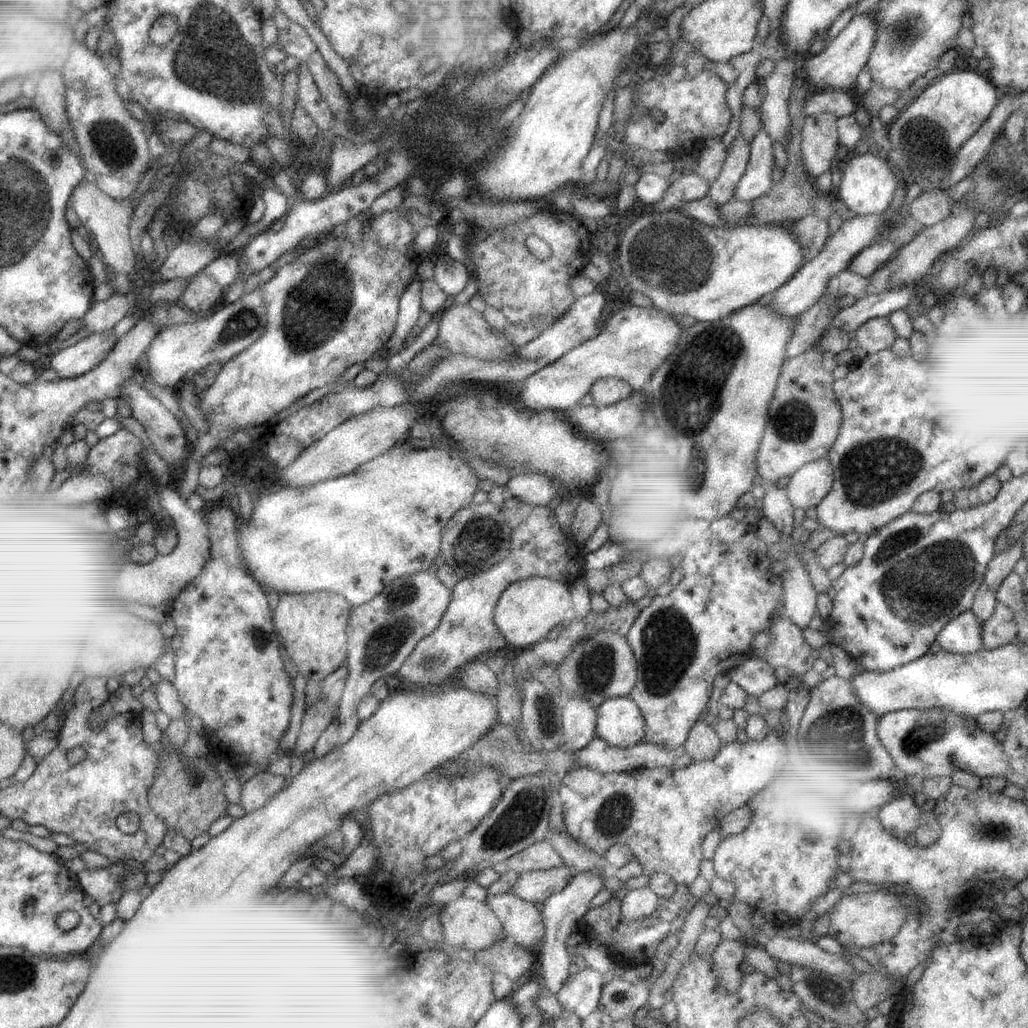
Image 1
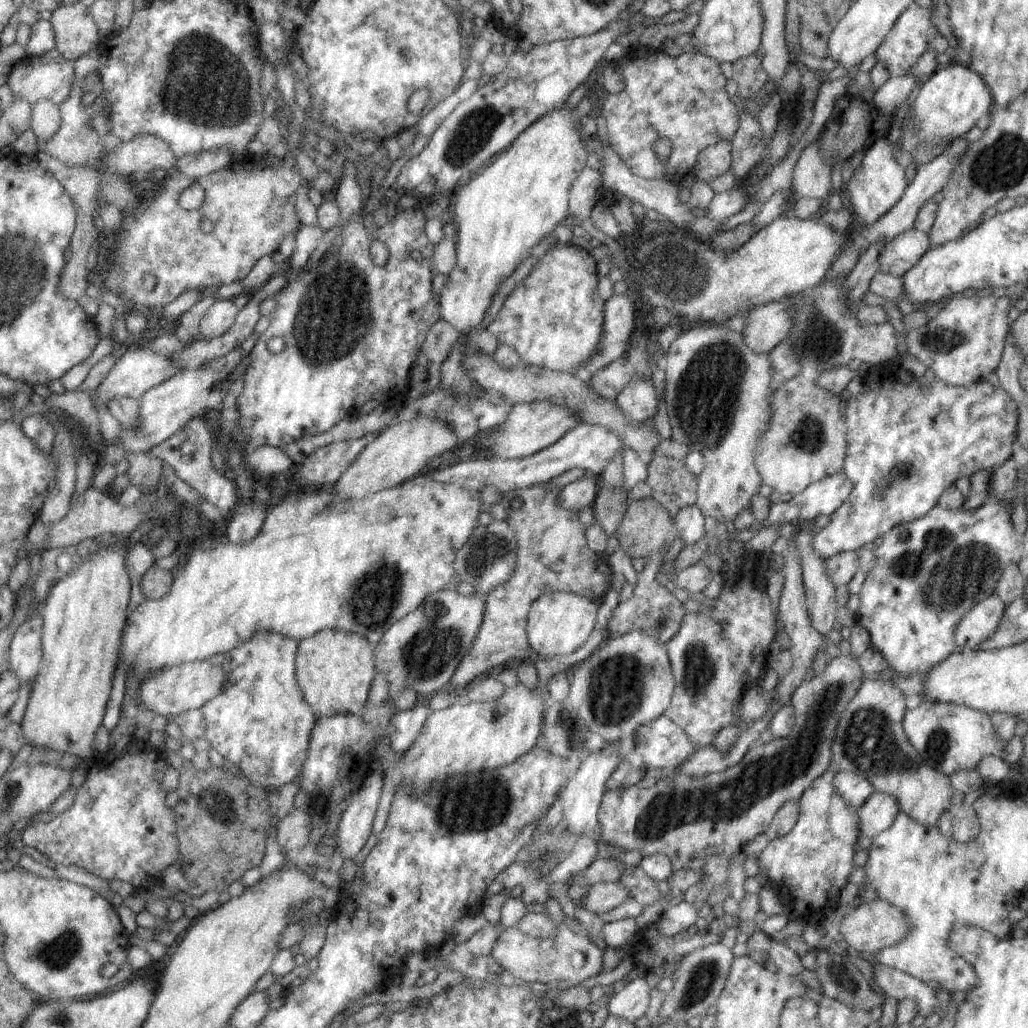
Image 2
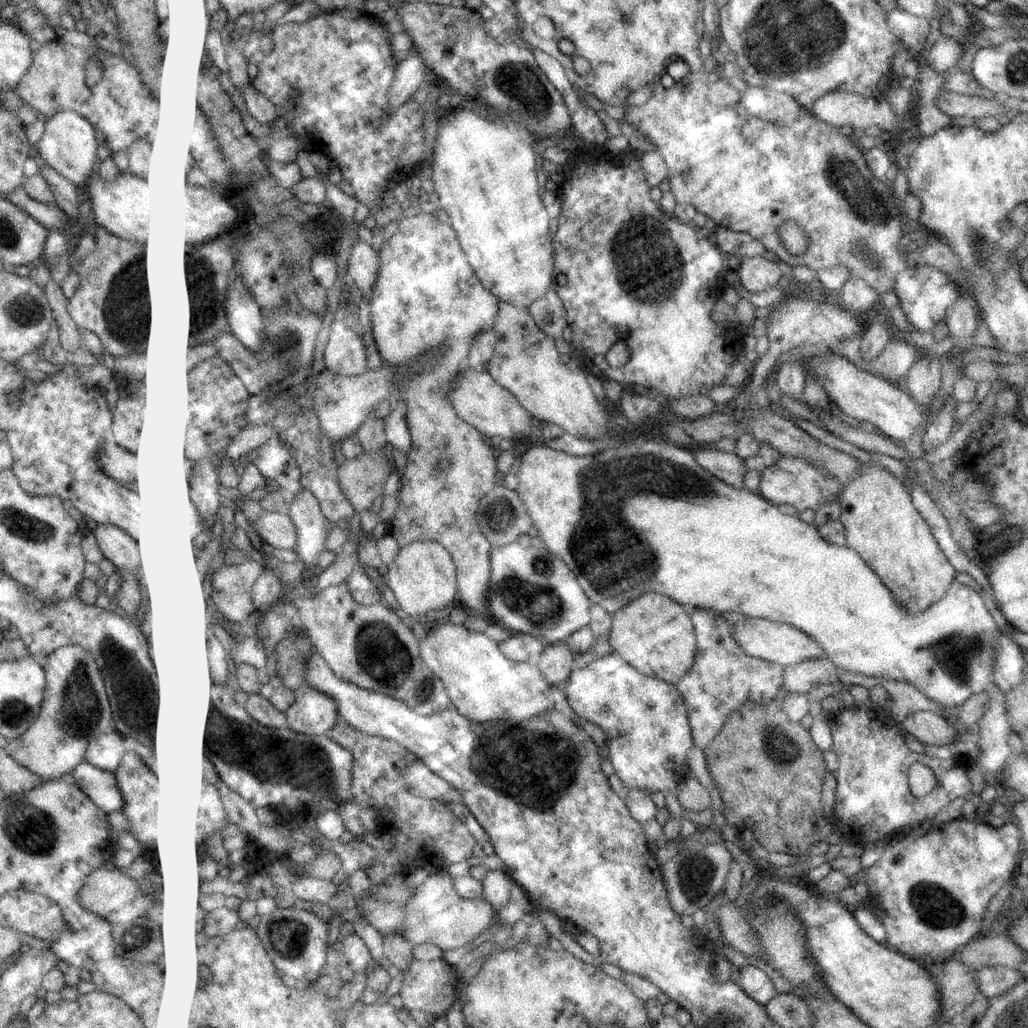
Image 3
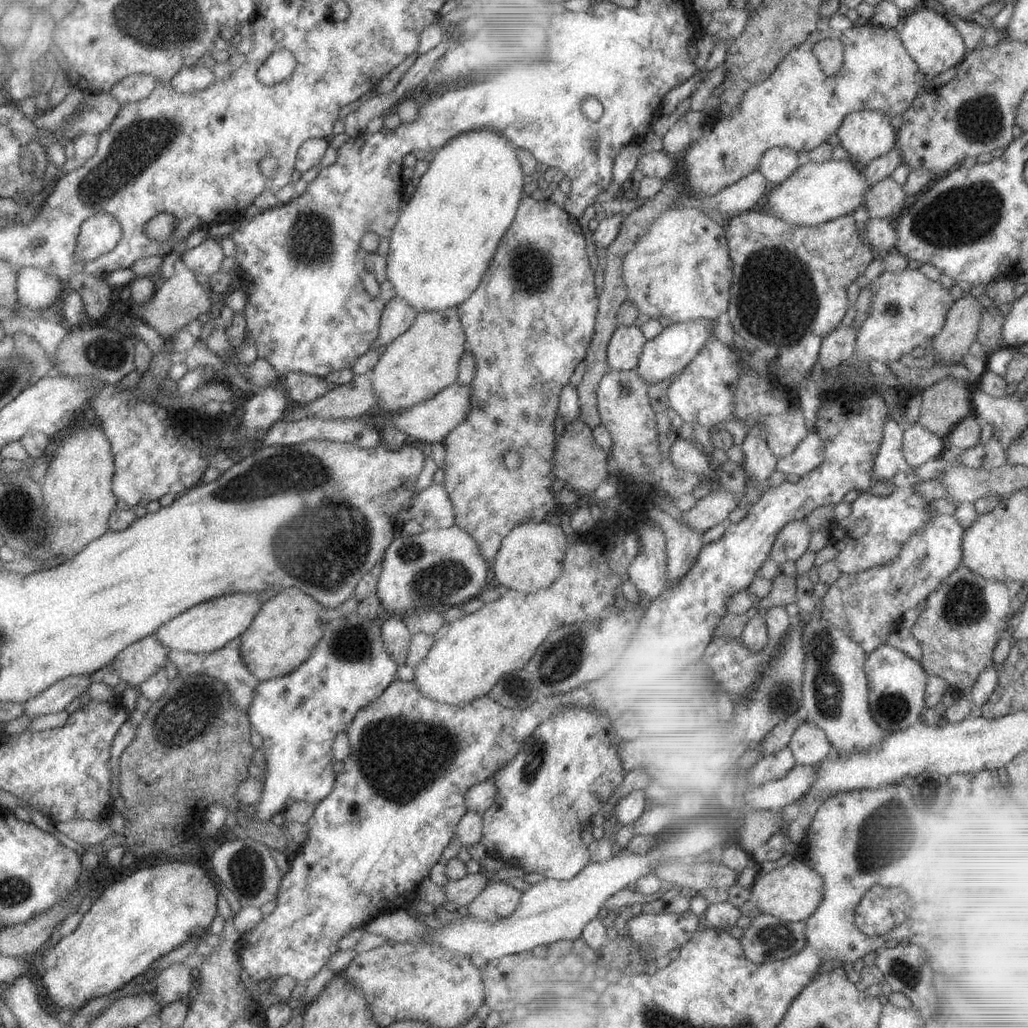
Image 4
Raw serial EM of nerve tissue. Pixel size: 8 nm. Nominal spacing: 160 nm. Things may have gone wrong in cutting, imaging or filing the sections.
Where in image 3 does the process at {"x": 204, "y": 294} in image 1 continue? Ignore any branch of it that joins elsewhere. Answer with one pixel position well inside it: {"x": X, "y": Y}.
{"x": 758, "y": 274}

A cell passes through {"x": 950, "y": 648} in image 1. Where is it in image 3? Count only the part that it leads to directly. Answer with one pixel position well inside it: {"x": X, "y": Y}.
{"x": 278, "y": 768}

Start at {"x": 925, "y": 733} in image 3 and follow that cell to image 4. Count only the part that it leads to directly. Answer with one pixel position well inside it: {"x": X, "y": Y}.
{"x": 55, "y": 698}

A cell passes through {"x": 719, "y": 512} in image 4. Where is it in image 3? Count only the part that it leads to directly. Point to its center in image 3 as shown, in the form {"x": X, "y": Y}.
{"x": 277, "y": 529}

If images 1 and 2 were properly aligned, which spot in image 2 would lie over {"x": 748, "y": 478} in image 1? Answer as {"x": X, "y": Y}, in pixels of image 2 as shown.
{"x": 768, "y": 488}

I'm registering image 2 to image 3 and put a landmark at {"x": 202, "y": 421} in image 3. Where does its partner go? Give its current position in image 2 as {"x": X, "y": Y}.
{"x": 789, "y": 455}

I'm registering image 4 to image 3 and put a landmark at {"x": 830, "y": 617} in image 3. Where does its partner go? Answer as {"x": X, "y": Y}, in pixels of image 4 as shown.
{"x": 126, "y": 607}

